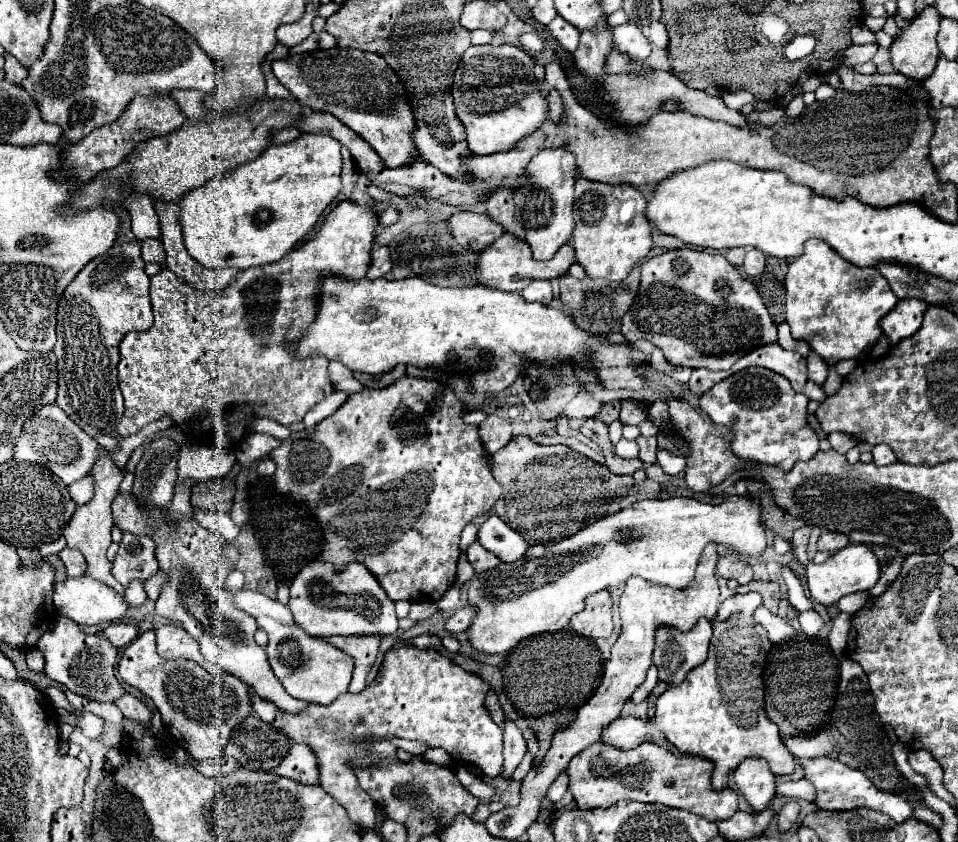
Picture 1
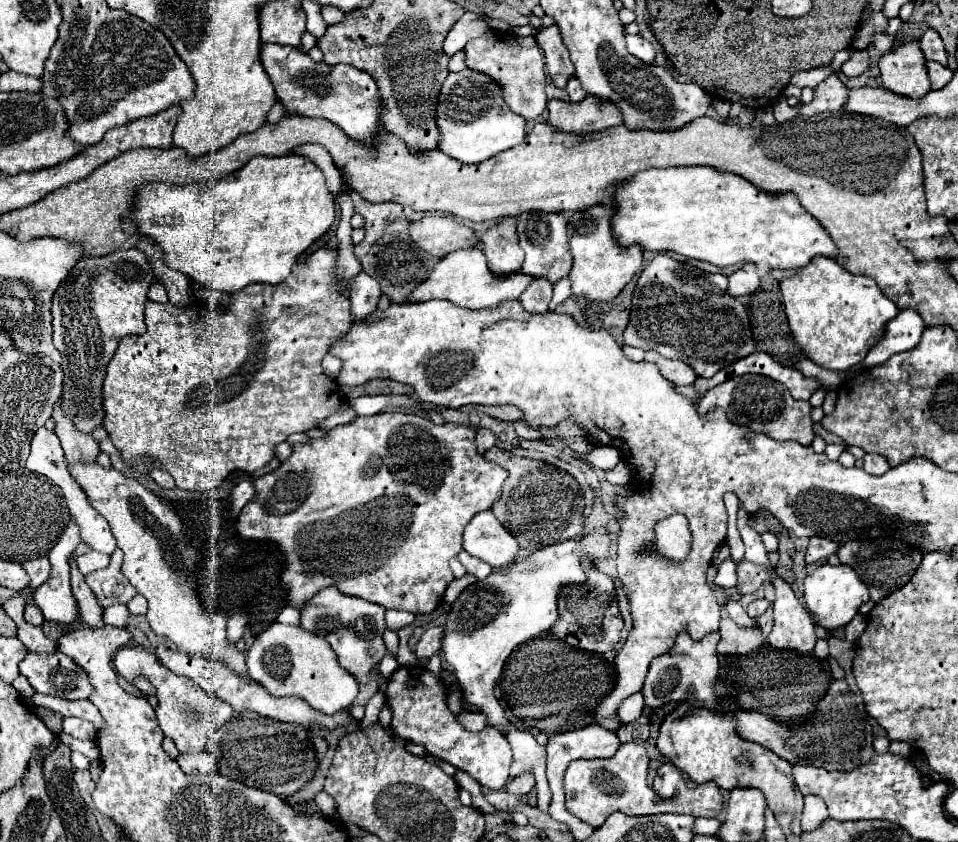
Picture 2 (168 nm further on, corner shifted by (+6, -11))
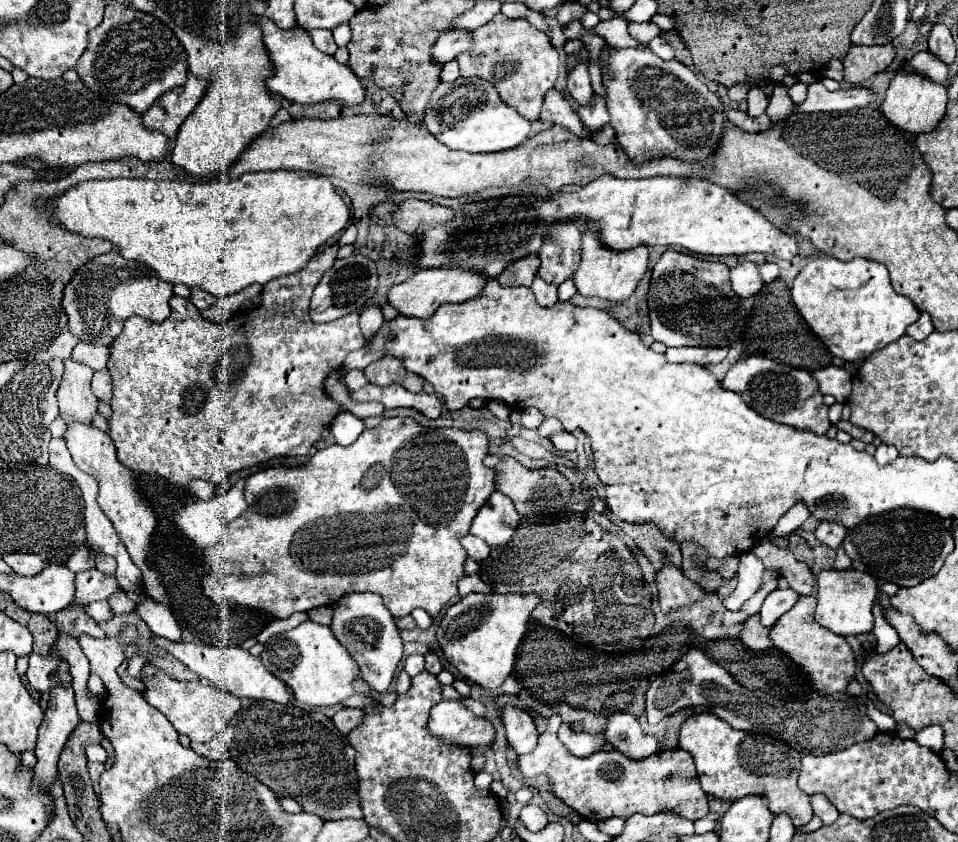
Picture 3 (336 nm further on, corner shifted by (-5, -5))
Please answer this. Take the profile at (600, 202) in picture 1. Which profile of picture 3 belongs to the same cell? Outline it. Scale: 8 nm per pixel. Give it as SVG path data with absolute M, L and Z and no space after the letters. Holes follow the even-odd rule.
M589 221L583 231L583 243L581 243L581 265L577 273L573 275L573 281L577 285L577 291L585 297L599 297L605 301L625 301L641 281L641 277L647 271L647 245L627 249L627 251L615 251L603 245L599 239L599 225L597 221Z

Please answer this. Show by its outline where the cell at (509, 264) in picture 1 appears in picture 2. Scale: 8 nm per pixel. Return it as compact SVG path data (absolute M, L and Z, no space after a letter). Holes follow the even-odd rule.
M470 247L470 249L452 251L450 255L442 257L436 263L436 267L432 269L432 273L422 283L418 283L418 287L408 295L406 301L422 303L422 301L430 301L430 299L446 299L464 309L486 309L486 307L496 307L498 303L502 303L506 299L518 299L520 293L532 281L534 281L534 277L524 275L524 273L514 273L514 275L506 275L506 277L492 275L488 271L484 251L480 247Z

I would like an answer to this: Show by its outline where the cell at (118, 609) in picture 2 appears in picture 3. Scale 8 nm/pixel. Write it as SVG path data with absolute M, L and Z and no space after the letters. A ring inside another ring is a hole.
M99 601L99 603L91 603L87 607L87 613L95 619L95 621L111 621L115 615L111 613L109 609L109 603L107 601Z

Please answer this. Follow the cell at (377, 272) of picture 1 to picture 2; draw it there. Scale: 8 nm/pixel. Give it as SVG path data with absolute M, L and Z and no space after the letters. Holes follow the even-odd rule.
M364 271L354 279L350 289L350 311L354 321L366 319L372 311L376 311L378 299L380 299L380 285L376 279L366 275Z

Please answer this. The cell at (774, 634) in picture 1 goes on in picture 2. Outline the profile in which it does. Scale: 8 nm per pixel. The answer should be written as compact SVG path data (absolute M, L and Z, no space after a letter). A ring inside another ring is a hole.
M732 599L732 611L728 611L728 615L730 615L732 621L736 621L742 627L756 627L756 621L746 615L746 611L740 605L740 601L736 601L736 599Z

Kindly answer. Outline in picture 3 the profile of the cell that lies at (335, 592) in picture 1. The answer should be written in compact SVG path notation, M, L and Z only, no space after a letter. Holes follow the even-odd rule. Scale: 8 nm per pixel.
M347 593L333 605L331 631L337 637L337 641L343 643L351 657L359 663L363 679L375 691L385 693L391 685L395 667L401 661L403 641L391 611L383 603L383 597L377 597L375 593Z

